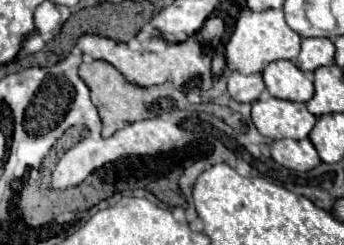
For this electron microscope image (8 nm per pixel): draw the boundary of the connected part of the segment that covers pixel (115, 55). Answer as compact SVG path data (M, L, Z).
M141 32L127 43L113 41L101 35L83 35L79 37L76 46L83 55L111 63L115 69L123 73L123 77L129 83L139 85L139 87L151 87L165 81L173 81L177 89L183 89L183 85L199 73L199 65L203 61L203 47L197 41L199 37L189 37L182 43L169 43L160 37L141 40L140 34Z

